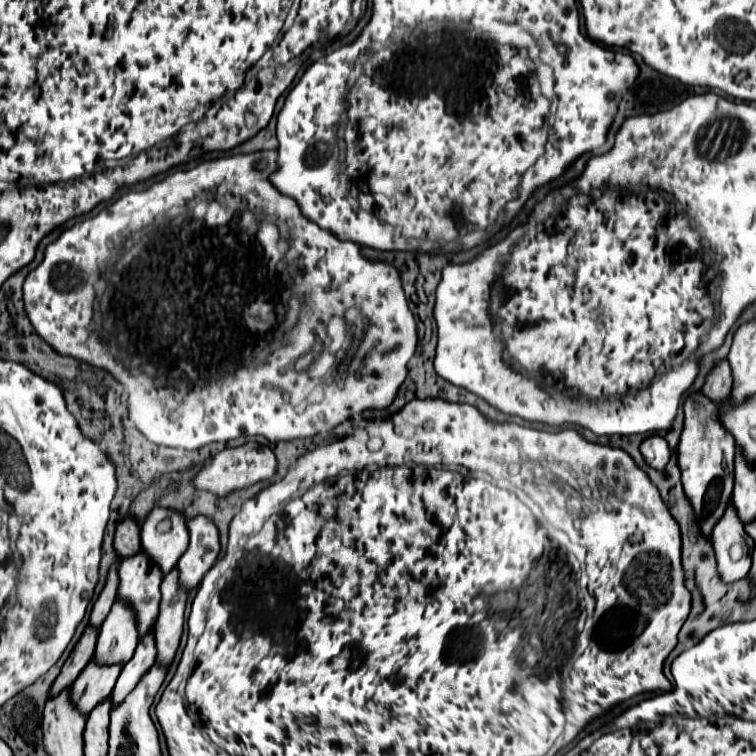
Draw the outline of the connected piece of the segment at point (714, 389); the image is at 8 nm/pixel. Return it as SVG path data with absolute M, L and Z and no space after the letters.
M722 359L708 373L702 391L704 395L712 397L718 405L722 405L722 401L728 399L730 389L732 389L732 367L728 365L728 359Z

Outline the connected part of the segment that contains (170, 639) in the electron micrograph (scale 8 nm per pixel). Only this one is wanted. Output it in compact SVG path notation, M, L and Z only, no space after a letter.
M176 567L168 577L162 581L162 601L160 601L160 615L154 625L156 635L156 647L158 647L158 661L162 665L170 665L174 659L174 653L178 649L180 637L182 637L182 625L184 625L184 609L186 609L186 597L184 589L176 585Z

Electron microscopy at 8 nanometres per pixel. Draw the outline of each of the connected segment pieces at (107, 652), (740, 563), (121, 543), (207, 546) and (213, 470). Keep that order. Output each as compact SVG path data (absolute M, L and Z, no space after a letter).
M114 601L108 617L100 625L94 659L102 665L128 663L134 655L138 639L140 635L136 633L136 621L132 621L132 609Z
M732 501L728 503L728 513L720 517L716 529L712 531L712 543L718 561L718 573L724 581L736 581L748 575L754 541L746 535L744 525L740 525L736 509L732 509Z
M130 515L126 521L120 521L120 525L116 527L114 549L120 557L130 557L140 551L140 525L136 517Z
M194 517L188 521L190 531L190 545L186 553L178 561L180 569L180 583L190 591L194 589L204 573L214 565L220 553L220 533L208 517Z
M248 441L248 443L240 445L240 447L224 449L216 457L212 457L208 461L208 465L196 475L194 485L198 489L206 489L206 491L216 493L218 497L224 497L230 491L254 485L254 483L264 481L264 479L270 479L274 473L276 473L276 457L274 457L272 449L266 447L266 445L254 443L254 441Z

